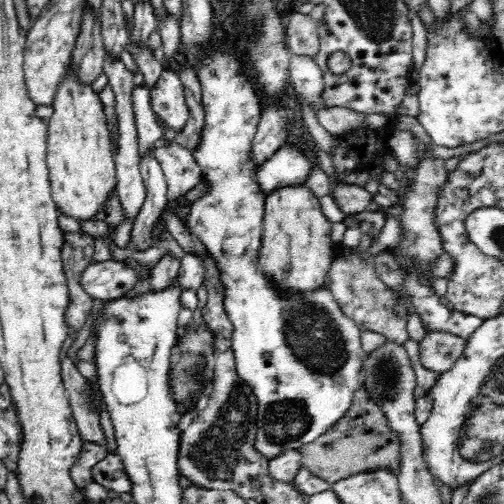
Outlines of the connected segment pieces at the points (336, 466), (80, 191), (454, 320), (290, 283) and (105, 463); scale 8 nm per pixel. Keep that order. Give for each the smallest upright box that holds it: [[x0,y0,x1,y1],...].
[[299,386,400,484],[46,56,117,222],[395,274,484,337],[260,184,336,292],[92,452,132,492]]

